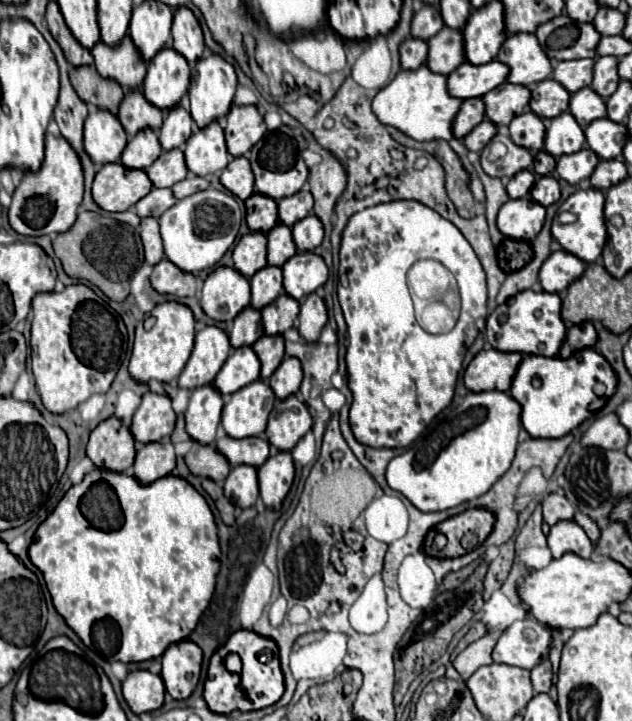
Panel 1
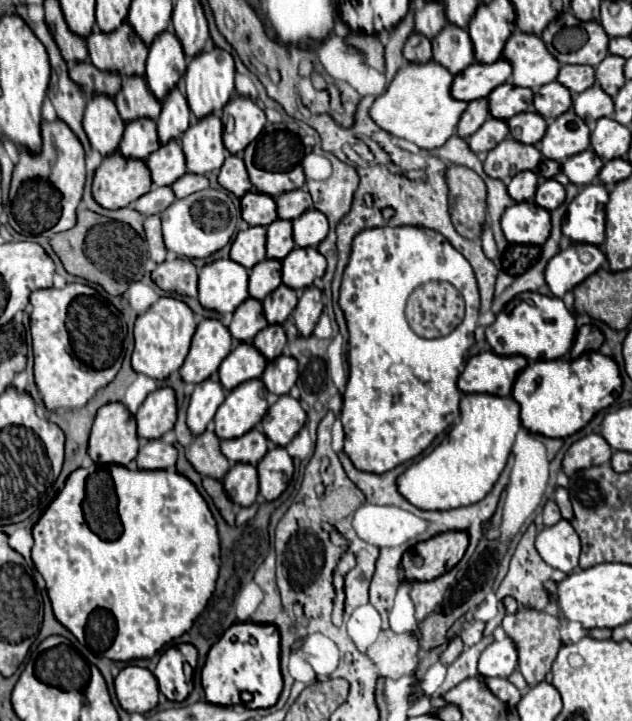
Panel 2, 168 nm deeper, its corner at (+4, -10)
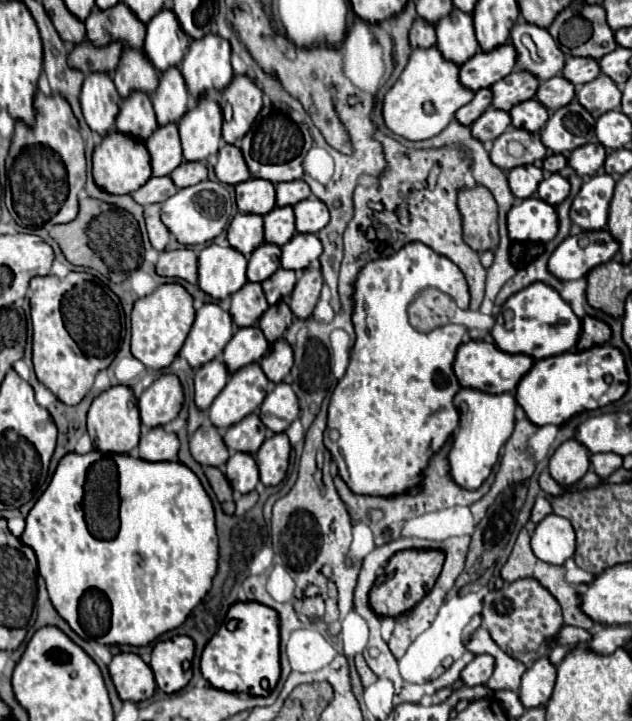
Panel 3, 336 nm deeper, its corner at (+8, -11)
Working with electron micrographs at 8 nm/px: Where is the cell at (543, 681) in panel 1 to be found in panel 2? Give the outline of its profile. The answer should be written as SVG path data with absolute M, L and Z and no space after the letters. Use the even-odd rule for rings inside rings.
M519 610L517 614L507 614L503 618L503 628L509 638L519 646L519 672L527 680L529 686L535 686L545 680L545 676L551 670L551 664L555 660L555 654L561 648L559 638L559 624L561 620L553 614L535 614L535 610Z

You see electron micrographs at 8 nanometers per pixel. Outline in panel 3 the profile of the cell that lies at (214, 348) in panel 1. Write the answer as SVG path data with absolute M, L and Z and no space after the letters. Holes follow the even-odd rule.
M205 303L195 317L195 323L179 351L193 369L215 359L225 349L227 341L235 333L235 323L229 311L221 309L219 303Z

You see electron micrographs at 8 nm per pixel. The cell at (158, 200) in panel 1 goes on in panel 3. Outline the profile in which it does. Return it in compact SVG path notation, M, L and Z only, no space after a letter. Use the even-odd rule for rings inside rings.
M163 175L163 177L151 177L143 187L133 191L131 197L139 205L145 207L145 205L151 205L151 203L163 203L165 199L169 199L175 193L177 193L175 183L171 181L169 175Z

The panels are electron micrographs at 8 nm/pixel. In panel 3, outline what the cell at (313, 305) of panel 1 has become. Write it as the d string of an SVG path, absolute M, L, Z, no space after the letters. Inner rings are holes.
M307 267L299 273L295 289L289 297L289 307L295 317L307 319L307 315L313 313L321 293L321 285L323 285L323 275L319 269Z

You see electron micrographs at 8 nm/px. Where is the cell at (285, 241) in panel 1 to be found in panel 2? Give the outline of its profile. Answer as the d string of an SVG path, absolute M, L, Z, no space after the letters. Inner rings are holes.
M275 220L267 226L267 258L269 260L283 260L295 248L291 222Z

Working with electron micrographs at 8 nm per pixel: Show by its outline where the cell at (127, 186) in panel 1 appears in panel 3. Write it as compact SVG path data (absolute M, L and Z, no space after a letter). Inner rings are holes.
M121 131L107 133L93 151L93 177L101 189L115 195L125 195L139 189L151 177L151 161L145 143L131 135L123 135Z

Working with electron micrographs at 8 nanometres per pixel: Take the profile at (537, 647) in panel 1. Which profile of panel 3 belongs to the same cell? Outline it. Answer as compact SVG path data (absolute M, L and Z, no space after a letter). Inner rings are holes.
M477 655L463 671L461 671L461 681L465 687L475 687L475 685L485 685L487 679L491 677L495 661L491 655Z

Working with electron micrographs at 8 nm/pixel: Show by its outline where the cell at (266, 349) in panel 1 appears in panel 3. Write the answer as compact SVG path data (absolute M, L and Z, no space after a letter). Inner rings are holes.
M279 301L271 305L259 319L259 327L265 333L267 341L273 343L275 339L283 337L287 327L293 323L293 313L285 301Z

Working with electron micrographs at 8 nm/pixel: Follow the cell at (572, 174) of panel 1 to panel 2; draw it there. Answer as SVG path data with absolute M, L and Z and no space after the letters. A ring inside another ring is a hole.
M585 150L583 154L575 154L561 164L561 172L569 178L575 186L587 186L597 178L603 162L597 158L593 150Z

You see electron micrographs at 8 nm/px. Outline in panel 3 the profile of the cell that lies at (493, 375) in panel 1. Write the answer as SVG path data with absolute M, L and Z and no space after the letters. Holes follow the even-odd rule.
M469 339L467 343L461 343L457 349L457 357L453 363L453 371L459 379L461 387L473 387L485 393L513 393L517 389L517 383L521 381L521 377L533 367L533 359L529 355L517 353L505 353L501 351L497 345L493 343L485 343L485 341L475 341Z

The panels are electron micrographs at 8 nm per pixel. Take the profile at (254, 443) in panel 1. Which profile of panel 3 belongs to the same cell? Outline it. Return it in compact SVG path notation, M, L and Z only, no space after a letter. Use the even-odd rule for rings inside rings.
M251 413L251 415L243 417L239 423L231 425L225 431L223 441L227 443L227 447L231 451L243 451L243 453L253 455L265 441L265 433L267 433L267 427L263 427L257 413Z

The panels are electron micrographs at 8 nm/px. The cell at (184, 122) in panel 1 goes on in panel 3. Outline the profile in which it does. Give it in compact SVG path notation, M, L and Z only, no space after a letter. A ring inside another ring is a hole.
M169 67L159 75L159 87L151 95L157 123L177 123L187 111L189 91L185 79L177 67Z

